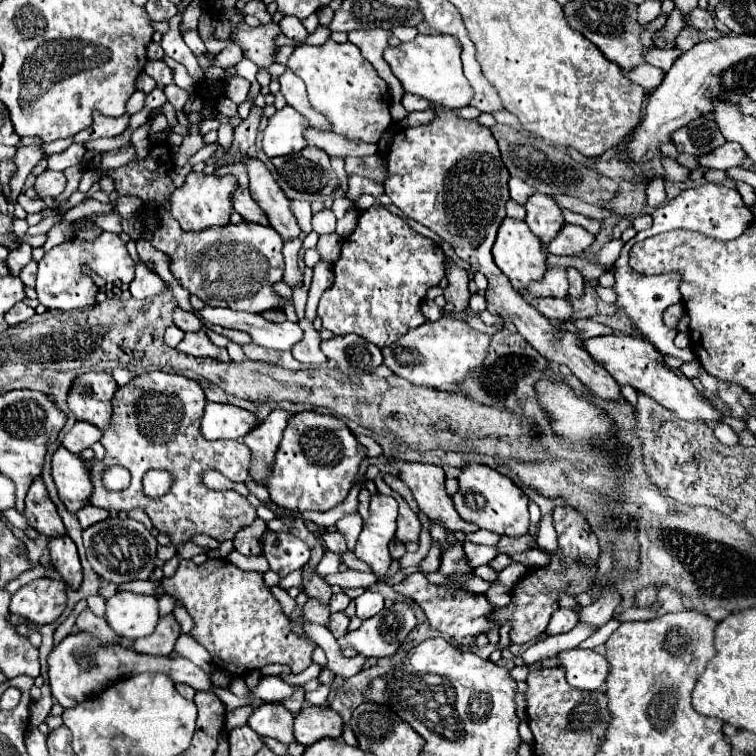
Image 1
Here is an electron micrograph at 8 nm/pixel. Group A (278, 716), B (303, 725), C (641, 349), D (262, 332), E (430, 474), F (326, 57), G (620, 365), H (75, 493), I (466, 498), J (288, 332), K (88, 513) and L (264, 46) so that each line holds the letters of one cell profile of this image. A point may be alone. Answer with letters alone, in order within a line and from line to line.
A
B
C G
D J
E
F
H
I
K
L

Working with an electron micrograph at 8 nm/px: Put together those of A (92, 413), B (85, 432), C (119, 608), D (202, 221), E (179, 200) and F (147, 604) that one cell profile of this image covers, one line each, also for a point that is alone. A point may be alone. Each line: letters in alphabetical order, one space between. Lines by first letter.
A
B
C F
D E

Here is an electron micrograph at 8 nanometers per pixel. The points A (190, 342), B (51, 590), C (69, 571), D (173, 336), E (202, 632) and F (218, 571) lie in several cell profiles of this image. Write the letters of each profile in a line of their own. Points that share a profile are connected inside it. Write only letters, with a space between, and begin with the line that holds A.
A
B
C
D
E F

